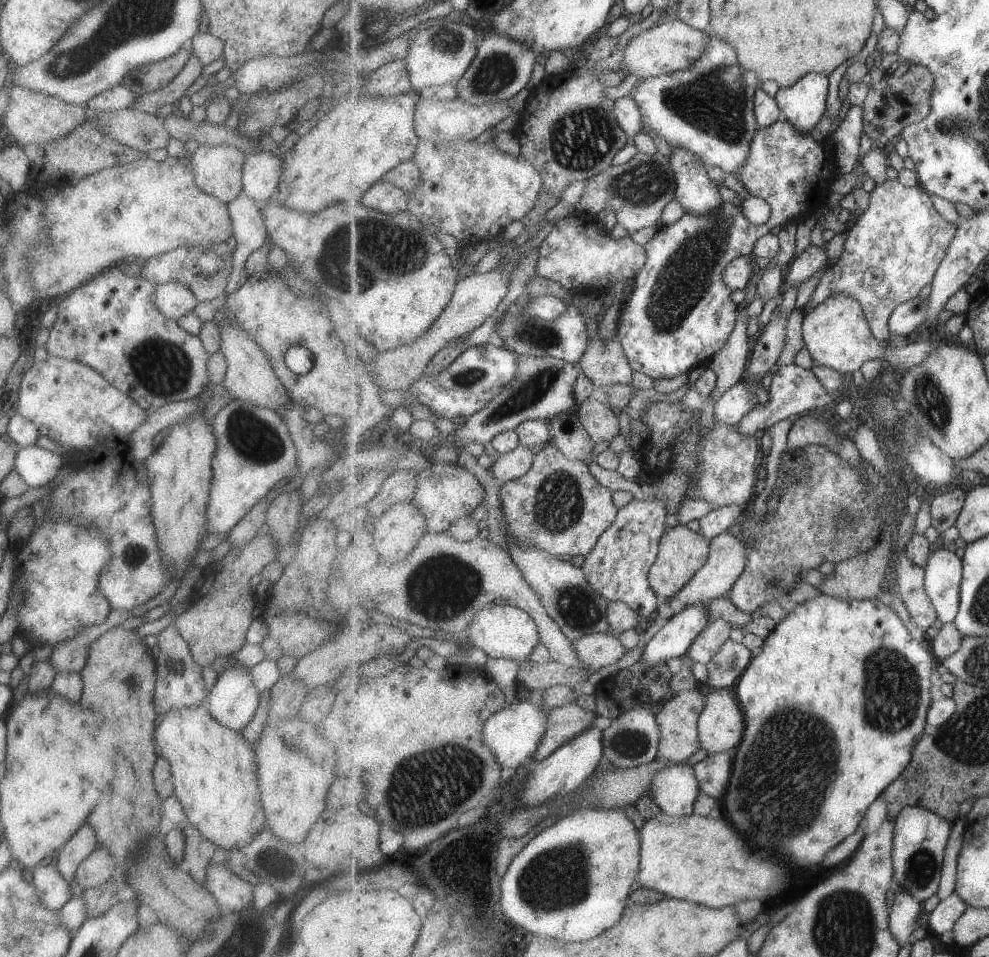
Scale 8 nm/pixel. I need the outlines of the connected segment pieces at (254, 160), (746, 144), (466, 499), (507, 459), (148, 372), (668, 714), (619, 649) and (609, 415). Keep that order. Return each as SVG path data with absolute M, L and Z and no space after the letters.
M261 150L245 154L241 166L241 193L257 204L266 203L276 192L281 163L278 153Z
M713 35L707 52L695 66L683 72L641 80L631 96L641 108L643 133L657 134L671 148L691 150L707 167L717 166L734 176L743 170L760 127L754 103L760 83L757 72L741 64L737 50Z
M434 464L433 468L424 470L417 478L417 490L413 496L413 504L423 512L427 518L427 531L441 534L448 532L459 518L471 517L473 512L481 506L485 498L486 488L482 480L466 466L454 464Z
M521 444L515 450L502 454L491 466L497 481L501 484L525 476L531 470L537 451L536 448Z
M115 266L101 270L97 276L84 282L69 292L57 304L56 319L48 331L45 342L47 355L53 358L74 360L90 366L101 374L111 386L129 396L139 408L153 412L165 404L197 399L203 387L209 383L207 376L207 360L198 336L187 334L174 320L165 318L153 304L153 292L158 284L147 282L141 276L125 276Z
M698 689L693 692L681 692L679 696L672 696L664 702L657 711L657 720L661 726L661 744L658 758L667 762L681 763L691 758L701 746L698 720L704 711L707 697L703 696Z
M599 632L583 636L572 643L573 648L577 650L577 658L594 671L619 662L626 652L617 634Z
M587 398L577 405L576 410L595 444L613 440L619 434L619 418L606 401L598 402Z

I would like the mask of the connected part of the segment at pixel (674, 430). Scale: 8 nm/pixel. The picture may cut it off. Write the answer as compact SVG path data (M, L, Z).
M659 400L655 402L647 416L643 418L643 423L649 430L651 437L643 445L641 452L641 458L639 461L640 472L643 472L646 480L639 486L643 486L649 492L652 487L652 483L658 480L663 475L667 475L670 479L669 484L675 478L674 471L679 469L682 473L687 476L687 489L684 494L680 497L684 497L687 494L688 498L693 500L705 500L708 502L711 509L719 508L722 506L731 506L737 504L748 509L747 503L749 500L755 498L755 468L757 468L757 458L759 458L759 442L754 436L743 436L739 432L737 426L725 426L725 424L714 424L711 430L705 434L700 435L700 418L694 416L695 410L685 410L681 406L683 400L677 400L677 402L671 402L671 400Z

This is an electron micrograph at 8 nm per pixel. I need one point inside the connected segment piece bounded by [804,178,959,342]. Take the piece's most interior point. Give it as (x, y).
(894, 251)

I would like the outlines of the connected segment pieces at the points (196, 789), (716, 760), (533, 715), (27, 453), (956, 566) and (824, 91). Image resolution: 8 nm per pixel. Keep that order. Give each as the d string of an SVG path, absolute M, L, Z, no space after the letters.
M203 704L189 708L171 708L161 716L161 722L155 723L153 730L155 756L161 756L169 762L173 792L177 797L189 825L199 830L199 834L216 844L223 851L240 851L245 848L255 835L266 826L262 809L255 754L251 745L241 732L231 730L219 724L207 711Z
M733 749L732 751L708 753L704 759L693 766L703 794L715 800L725 794L727 784L731 780L736 751Z
M529 700L523 702L512 701L507 703L505 710L493 714L485 722L485 728L483 728L485 744L493 750L499 764L508 774L519 768L521 764L525 765L528 760L531 760L533 754L539 750L541 740L547 734L549 713L549 709L544 706L539 709L537 704Z
M29 445L18 447L14 468L28 487L37 488L53 480L53 476L61 468L61 462L63 459L59 453Z
M944 545L935 546L926 568L926 590L943 624L955 622L962 599L964 560Z
M809 72L797 84L780 87L776 96L784 120L791 122L797 132L809 134L825 116L829 96L827 74Z

